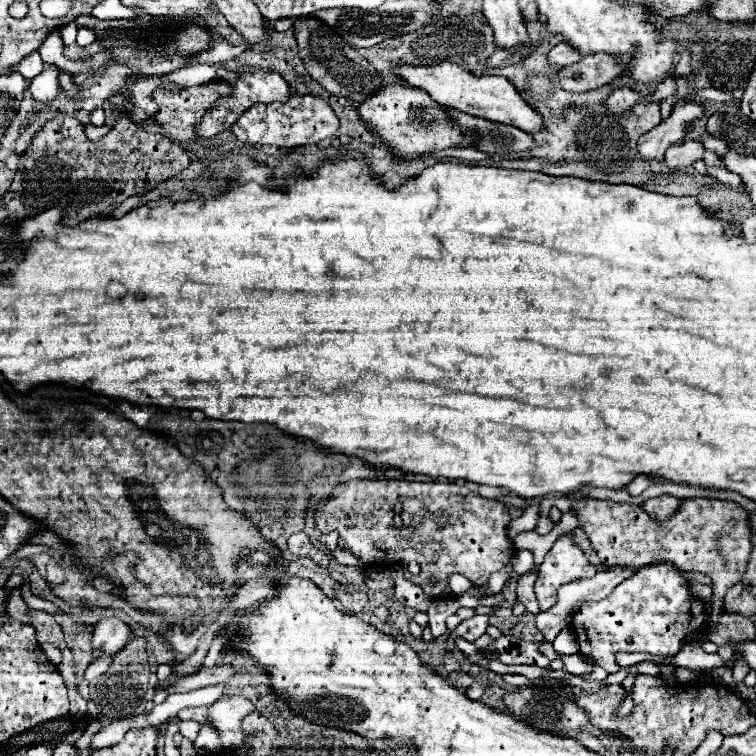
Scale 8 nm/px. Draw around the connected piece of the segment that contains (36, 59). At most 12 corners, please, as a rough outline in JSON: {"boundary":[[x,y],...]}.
{"boundary":[[32,52],[16,66],[16,72],[32,80],[42,72],[38,52]]}

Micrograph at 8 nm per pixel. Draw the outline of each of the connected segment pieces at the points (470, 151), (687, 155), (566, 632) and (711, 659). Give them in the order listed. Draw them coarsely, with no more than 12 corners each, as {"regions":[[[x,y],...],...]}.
{"regions":[[[450,148],[438,152],[438,158],[484,160],[492,154],[476,148]],[[688,136],[666,150],[672,170],[702,160],[706,146]],[[572,626],[562,632],[552,642],[558,654],[576,654],[576,634]],[[702,648],[682,650],[672,664],[690,670],[720,666],[731,669],[736,655],[725,662]]]}

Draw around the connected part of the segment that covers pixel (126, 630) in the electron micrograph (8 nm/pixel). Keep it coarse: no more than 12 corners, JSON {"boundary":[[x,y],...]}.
{"boundary":[[102,618],[94,628],[94,658],[114,656],[132,638],[120,618]]}

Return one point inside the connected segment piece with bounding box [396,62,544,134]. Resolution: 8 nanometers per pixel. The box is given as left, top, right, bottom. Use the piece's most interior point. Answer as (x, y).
(494, 97)

